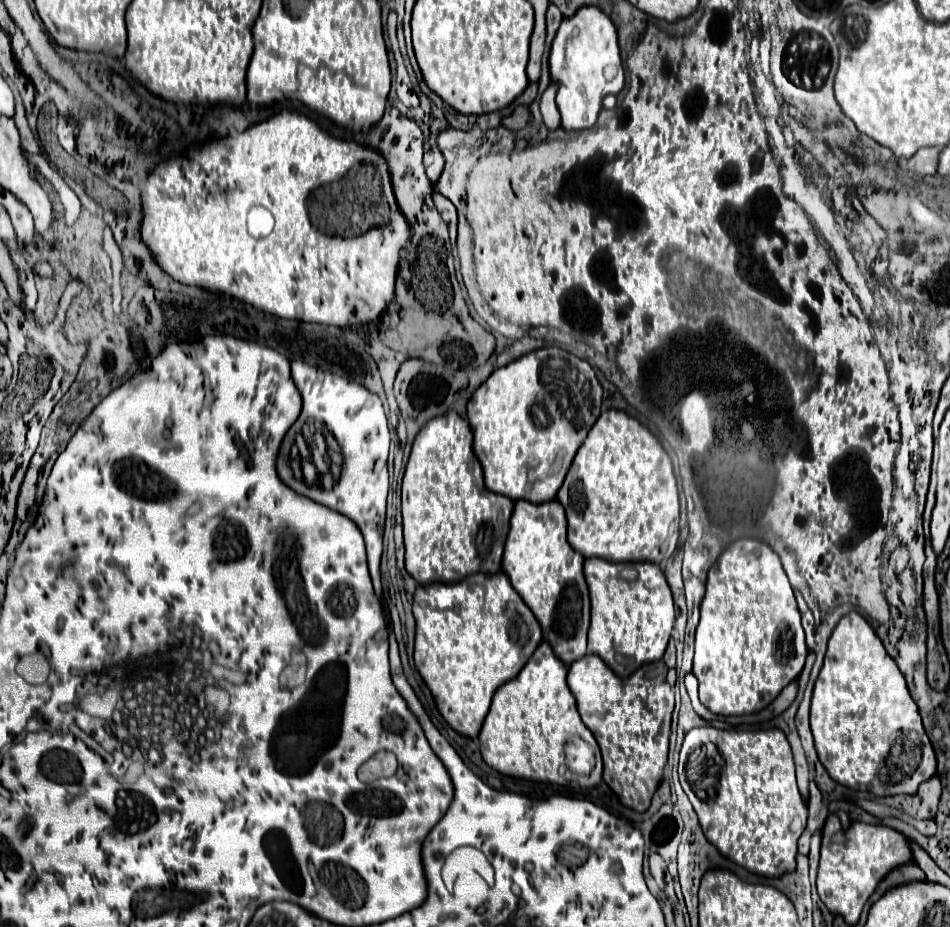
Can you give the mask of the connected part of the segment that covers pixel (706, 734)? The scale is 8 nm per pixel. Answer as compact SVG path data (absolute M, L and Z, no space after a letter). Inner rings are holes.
M715 726L691 728L681 746L679 782L699 816L705 838L717 846L723 856L755 874L771 878L795 868L797 840L807 822L807 804L797 788L791 746L779 728L753 732L721 730Z

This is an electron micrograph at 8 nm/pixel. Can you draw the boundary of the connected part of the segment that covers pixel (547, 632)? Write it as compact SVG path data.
M527 500L515 502L511 530L505 542L503 572L537 616L543 638L567 666L587 652L591 600L583 576L583 562L585 558L567 542L567 516L557 500L543 504Z

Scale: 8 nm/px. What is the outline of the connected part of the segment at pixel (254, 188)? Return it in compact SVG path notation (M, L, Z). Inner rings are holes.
M285 108L279 114L253 124L245 132L225 138L209 138L197 146L191 146L185 156L171 156L159 162L141 182L139 192L143 214L139 222L139 238L151 252L153 262L173 280L185 286L205 288L237 298L261 312L285 320L337 328L381 322L389 306L395 304L395 284L401 264L399 252L405 248L405 244L409 244L411 228L397 208L381 154L375 148L363 146L355 140L349 142L331 136L315 120L293 108ZM359 162L371 162L381 178L385 176L383 194L389 204L391 224L373 228L357 238L327 236L309 220L309 194L321 184L337 180L337 176L343 176ZM251 206L265 206L273 214L275 228L267 238L257 240L249 236L245 218Z

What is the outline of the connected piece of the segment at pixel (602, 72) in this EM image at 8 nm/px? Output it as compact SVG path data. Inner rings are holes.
M585 6L575 16L565 18L551 44L549 76L551 76L551 84L557 84L557 108L561 112L561 128L563 130L585 130L585 128L595 126L597 116L603 108L603 104L601 104L603 98L607 94L619 94L625 84L621 56L619 56L619 44L617 44L617 32L615 32L611 18L595 6Z

